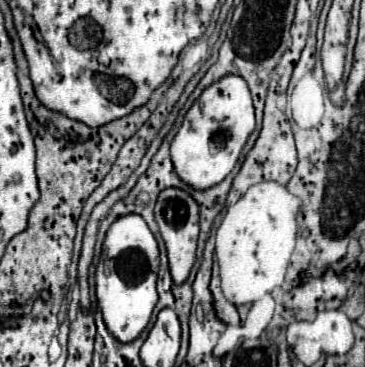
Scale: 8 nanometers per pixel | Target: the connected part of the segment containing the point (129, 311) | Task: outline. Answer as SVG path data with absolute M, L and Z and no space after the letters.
M127 214L117 218L107 230L103 254L97 266L97 304L103 314L107 330L119 342L133 342L149 324L153 308L157 304L157 272L159 272L159 248L149 226L139 214Z

